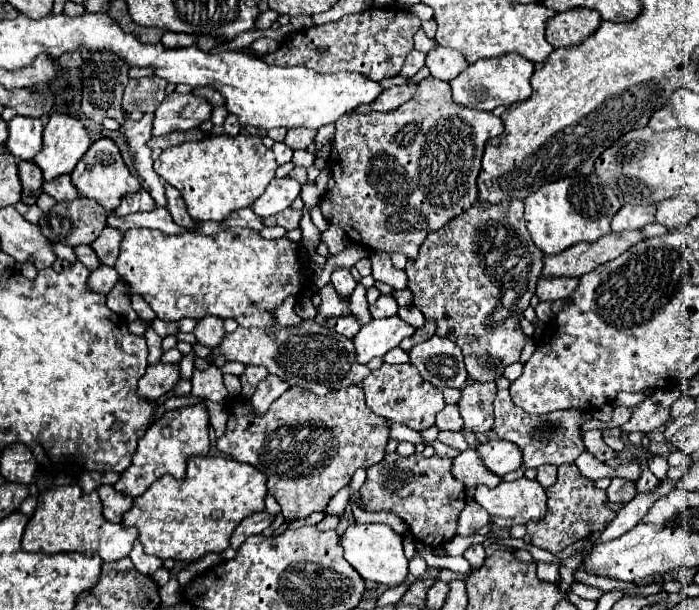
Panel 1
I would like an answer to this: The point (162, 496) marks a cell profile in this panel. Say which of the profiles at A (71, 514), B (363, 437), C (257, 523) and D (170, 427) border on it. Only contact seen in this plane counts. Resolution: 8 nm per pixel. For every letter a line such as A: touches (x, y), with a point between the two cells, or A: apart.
A: touches (131, 526)
B: touches (254, 467)
C: touches (240, 522)
D: touches (173, 475)

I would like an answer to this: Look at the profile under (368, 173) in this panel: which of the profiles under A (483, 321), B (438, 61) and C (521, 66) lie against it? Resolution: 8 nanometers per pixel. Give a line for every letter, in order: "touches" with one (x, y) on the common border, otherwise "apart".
A: touches (439, 229)
B: touches (438, 79)
C: touches (462, 104)

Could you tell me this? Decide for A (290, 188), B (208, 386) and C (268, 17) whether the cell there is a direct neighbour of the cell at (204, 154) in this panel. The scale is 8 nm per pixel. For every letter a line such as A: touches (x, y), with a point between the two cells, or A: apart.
A: touches (262, 192)
B: apart
C: apart

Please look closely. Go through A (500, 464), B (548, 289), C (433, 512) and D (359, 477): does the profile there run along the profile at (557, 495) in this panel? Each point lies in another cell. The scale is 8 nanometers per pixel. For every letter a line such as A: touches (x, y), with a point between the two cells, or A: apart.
A: apart
B: apart
C: apart
D: apart

